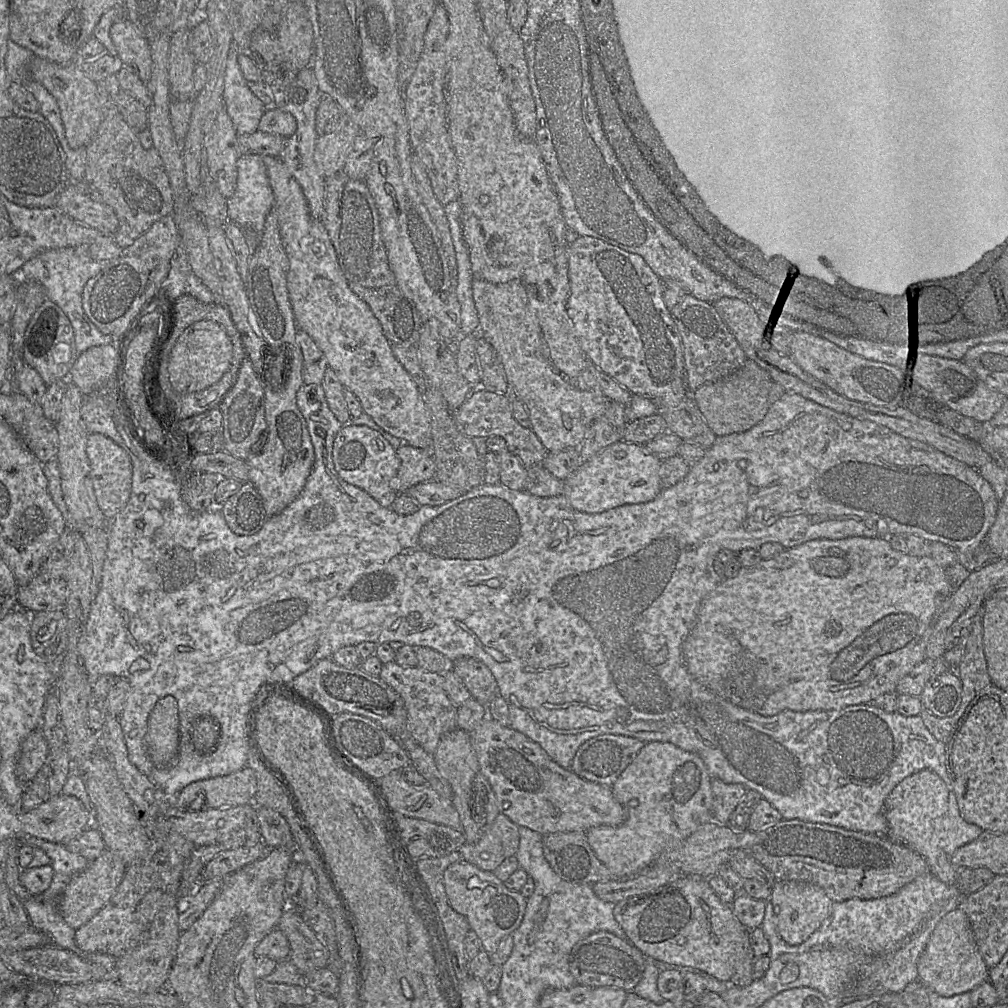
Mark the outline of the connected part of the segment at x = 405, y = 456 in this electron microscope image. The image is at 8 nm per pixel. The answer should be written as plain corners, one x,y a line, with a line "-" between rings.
402,445
396,449
396,454
400,467
390,481
395,492
403,493
416,484
435,479
436,466
431,449

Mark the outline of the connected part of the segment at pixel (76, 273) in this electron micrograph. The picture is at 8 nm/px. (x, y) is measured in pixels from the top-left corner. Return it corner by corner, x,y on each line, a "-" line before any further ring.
80,245
43,251
28,260
19,270
19,277
39,282
45,288
47,297
68,316
74,330
78,353
93,346
117,345
112,336
102,333
97,328
82,306
82,293
86,282
97,275
105,267
106,262
92,259
88,245

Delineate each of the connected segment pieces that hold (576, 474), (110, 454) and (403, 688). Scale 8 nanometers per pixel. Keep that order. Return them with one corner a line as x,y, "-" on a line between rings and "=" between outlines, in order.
617,441
583,462
563,481
563,493
573,509
601,513
625,504
654,500
662,491
659,470
662,461
643,445
=
100,433
88,434
86,452
97,504
104,516
111,521
125,507
131,495
133,475
131,459
124,448
=
395,661
382,665
379,678
403,699
407,711
407,730
413,739
430,755
434,755
443,735
457,729
457,708
444,688
443,673
426,671
419,666
402,667

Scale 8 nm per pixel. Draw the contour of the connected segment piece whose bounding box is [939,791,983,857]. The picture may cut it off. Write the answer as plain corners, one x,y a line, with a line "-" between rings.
950,791
947,812
941,821
939,847
951,857
958,848
975,840
982,832
980,827
962,819
956,797
953,791

